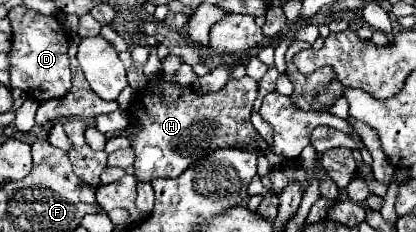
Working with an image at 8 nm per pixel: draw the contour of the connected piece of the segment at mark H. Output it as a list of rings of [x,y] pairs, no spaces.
[[[169,54],[161,58],[161,72],[157,80],[149,82],[143,90],[137,92],[135,102],[129,106],[129,128],[121,130],[123,136],[131,140],[131,146],[137,154],[135,158],[135,176],[141,182],[151,182],[153,178],[177,178],[181,176],[193,162],[199,158],[213,154],[219,148],[241,148],[249,150],[253,154],[265,156],[265,150],[259,146],[259,132],[251,124],[251,106],[257,96],[257,82],[253,78],[239,78],[239,80],[229,80],[219,92],[213,94],[197,94],[191,86],[181,86],[175,80],[175,74],[181,66],[183,58]]]

